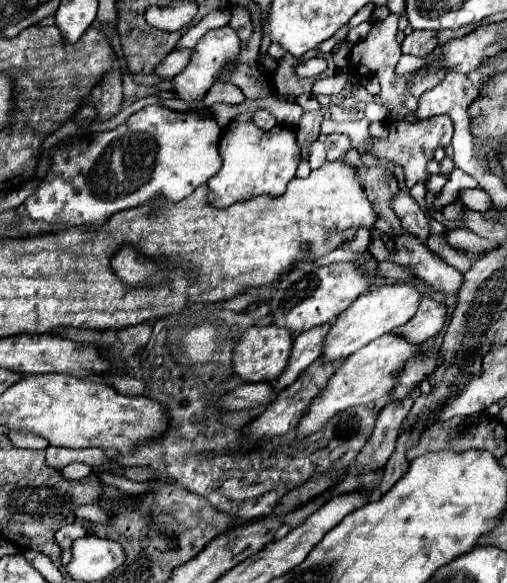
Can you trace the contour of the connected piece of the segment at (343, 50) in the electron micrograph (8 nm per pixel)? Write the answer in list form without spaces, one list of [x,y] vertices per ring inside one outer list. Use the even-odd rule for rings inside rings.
[[[342,41],[338,45],[338,51],[332,51],[334,61],[338,63],[338,67],[348,67],[348,59],[350,59],[350,47],[346,45],[346,41]]]

